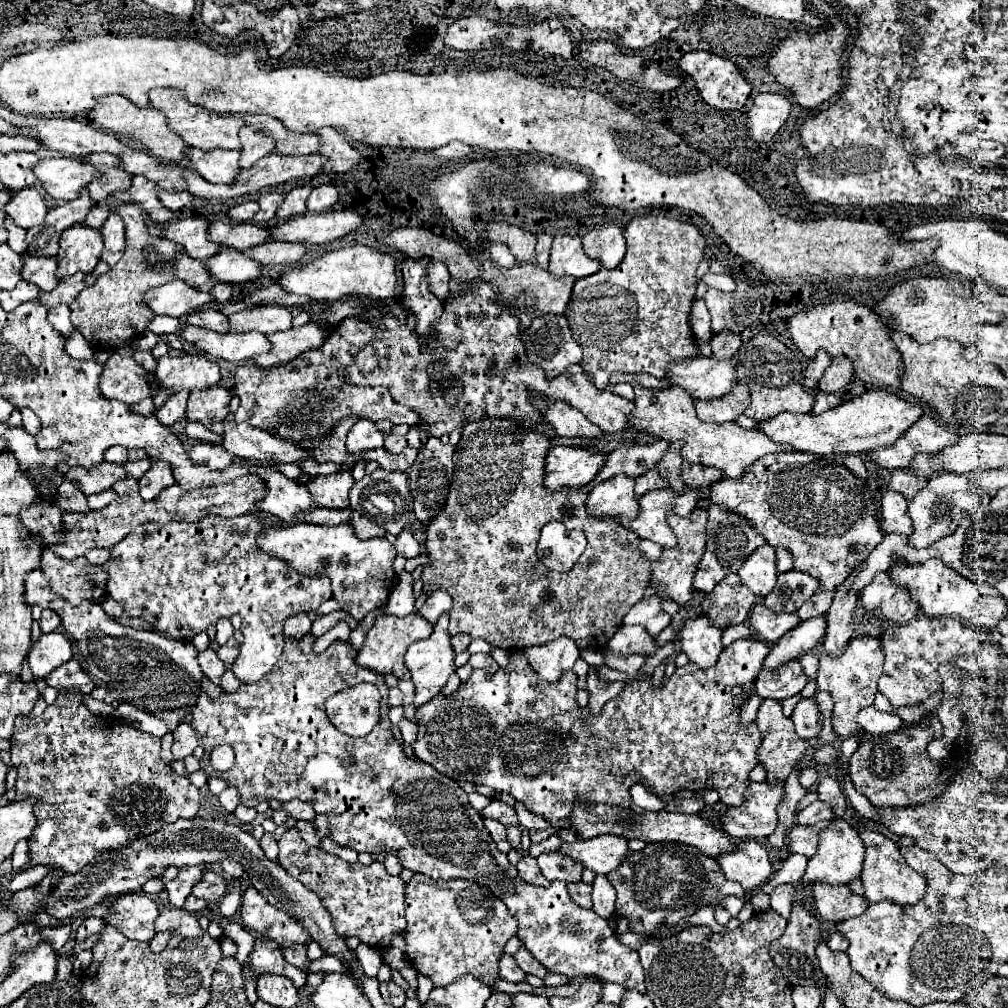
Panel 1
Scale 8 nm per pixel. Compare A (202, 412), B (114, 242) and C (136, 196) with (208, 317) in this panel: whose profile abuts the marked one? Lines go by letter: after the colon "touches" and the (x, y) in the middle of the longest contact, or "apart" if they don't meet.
A: apart
B: apart
C: apart

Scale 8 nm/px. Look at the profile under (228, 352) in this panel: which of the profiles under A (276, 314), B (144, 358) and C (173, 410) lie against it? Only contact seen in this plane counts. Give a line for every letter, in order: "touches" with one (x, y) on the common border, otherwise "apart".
A: touches (248, 331)
B: apart
C: apart

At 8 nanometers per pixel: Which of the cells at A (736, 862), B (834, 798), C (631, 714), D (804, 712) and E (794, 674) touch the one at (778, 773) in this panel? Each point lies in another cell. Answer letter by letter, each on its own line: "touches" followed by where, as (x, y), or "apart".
A: apart
B: apart
C: touches (760, 740)
D: touches (796, 732)
E: touches (773, 699)

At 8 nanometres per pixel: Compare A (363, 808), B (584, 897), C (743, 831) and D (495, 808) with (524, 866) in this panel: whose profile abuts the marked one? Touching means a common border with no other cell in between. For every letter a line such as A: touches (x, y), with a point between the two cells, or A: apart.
A: touches (529, 883)
B: apart
C: apart
D: apart

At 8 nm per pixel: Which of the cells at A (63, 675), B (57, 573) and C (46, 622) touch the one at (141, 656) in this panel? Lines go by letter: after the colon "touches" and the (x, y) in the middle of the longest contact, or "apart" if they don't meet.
A: touches (91, 677)
B: touches (62, 596)
C: touches (56, 613)

